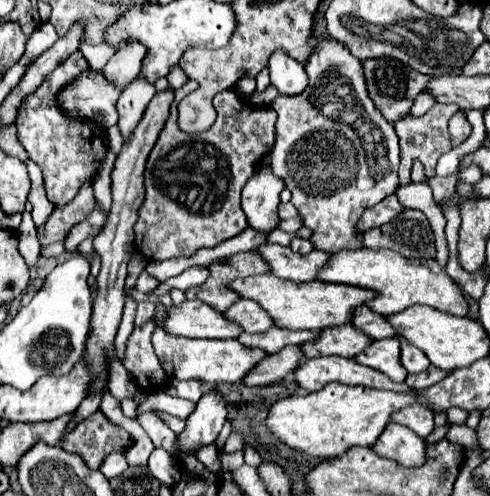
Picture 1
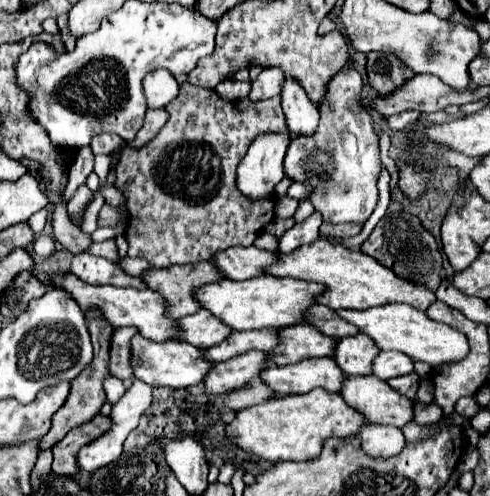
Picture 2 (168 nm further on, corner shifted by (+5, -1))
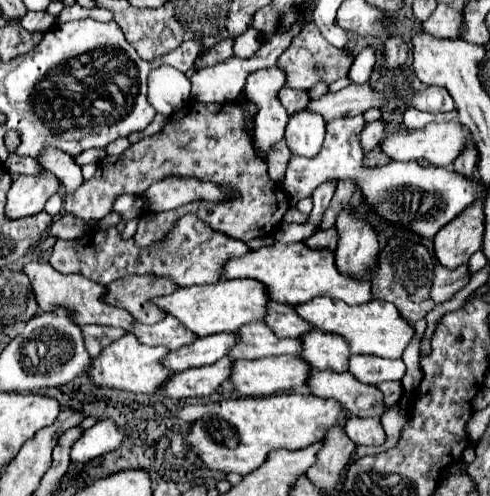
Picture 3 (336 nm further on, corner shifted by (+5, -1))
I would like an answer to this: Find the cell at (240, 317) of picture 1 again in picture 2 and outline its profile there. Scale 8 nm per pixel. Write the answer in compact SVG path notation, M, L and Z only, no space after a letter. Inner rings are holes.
M199 310L197 314L181 318L179 326L181 334L177 336L177 340L191 342L201 348L217 346L219 342L223 342L223 338L233 332L225 322L221 322L221 318L209 314L209 310Z

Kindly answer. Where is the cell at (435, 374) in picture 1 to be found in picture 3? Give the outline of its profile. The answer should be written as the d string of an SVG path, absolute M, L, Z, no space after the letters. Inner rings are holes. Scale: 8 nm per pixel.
M381 382L377 388L383 392L385 406L393 406L401 398L401 382Z

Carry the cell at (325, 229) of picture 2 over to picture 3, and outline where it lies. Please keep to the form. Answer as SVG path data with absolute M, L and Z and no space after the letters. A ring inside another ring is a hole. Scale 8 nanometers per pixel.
M329 228L329 230L319 230L319 232L311 234L311 236L305 240L305 244L307 244L309 248L313 248L313 250L323 250L323 248L335 250L337 240L339 240L337 230L335 230L335 228Z

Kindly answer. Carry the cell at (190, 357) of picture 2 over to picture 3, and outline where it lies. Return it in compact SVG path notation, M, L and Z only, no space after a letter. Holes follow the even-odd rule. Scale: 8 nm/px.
M125 334L119 340L111 342L97 358L91 358L89 378L95 386L101 386L101 388L155 394L155 386L159 386L159 382L163 382L163 378L167 378L167 374L171 374L171 370L167 370L159 362L163 358L163 354L167 354L167 352L169 350L163 350L161 346L159 348L139 346L139 342L135 342L135 338L131 338L131 334Z

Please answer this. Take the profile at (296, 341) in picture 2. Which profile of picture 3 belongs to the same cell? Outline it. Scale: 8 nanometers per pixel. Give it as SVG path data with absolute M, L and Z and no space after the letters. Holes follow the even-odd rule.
M251 322L237 330L239 342L227 352L229 358L263 358L275 354L299 354L297 338L275 338L263 322Z

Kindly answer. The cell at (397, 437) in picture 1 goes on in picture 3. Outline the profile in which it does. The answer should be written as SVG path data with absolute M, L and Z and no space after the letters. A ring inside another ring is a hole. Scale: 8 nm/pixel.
M351 416L345 424L347 436L359 446L379 446L385 442L385 432L379 418L357 418Z

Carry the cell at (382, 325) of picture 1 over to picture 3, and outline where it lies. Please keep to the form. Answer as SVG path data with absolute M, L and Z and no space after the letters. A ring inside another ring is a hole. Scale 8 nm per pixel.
M267 302L267 316L263 322L279 338L299 338L303 332L311 330L311 326L307 326L307 322L303 322L289 304L279 302Z

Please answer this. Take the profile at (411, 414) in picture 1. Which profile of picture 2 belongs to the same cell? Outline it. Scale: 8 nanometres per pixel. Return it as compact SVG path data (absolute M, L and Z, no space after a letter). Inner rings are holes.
M349 376L341 396L365 414L367 422L403 428L413 420L413 402L373 376Z

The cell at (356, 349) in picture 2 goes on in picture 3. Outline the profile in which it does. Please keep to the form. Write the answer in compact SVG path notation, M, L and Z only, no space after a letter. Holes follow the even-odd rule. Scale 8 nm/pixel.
M309 330L299 340L303 344L301 358L313 370L347 370L349 352L347 342L343 342L343 338L335 338L335 334L323 334L321 330Z

